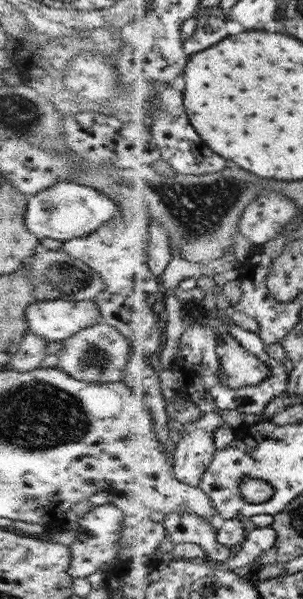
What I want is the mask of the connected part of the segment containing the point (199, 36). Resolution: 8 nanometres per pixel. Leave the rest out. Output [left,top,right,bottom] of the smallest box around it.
[185,16,228,56]

